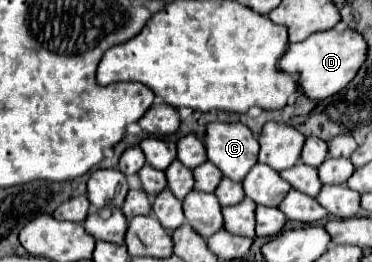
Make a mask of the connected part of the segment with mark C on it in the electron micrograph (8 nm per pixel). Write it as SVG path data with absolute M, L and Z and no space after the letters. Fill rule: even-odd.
M240 122L208 124L204 144L208 160L234 182L242 182L258 160L258 140L250 132L250 128Z

